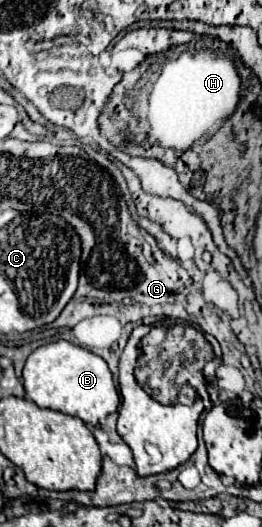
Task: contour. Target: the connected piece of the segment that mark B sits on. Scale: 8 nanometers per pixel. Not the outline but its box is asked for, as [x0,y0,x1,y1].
[22,339,120,425]

